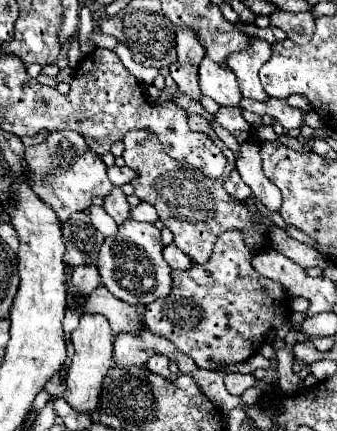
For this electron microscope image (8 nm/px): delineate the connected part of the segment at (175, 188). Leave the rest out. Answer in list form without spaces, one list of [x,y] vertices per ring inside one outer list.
[[[190,115],[188,124],[192,131],[206,133],[222,149],[226,159],[228,159],[224,175],[218,177],[218,179],[204,177],[204,173],[200,173],[192,165],[188,165],[184,161],[170,159],[166,155],[166,151],[162,149],[158,137],[152,131],[145,131],[144,129],[132,130],[122,139],[124,141],[122,157],[126,165],[132,167],[142,177],[142,179],[134,181],[134,195],[138,195],[140,201],[146,201],[146,203],[150,203],[156,209],[158,219],[164,223],[164,227],[168,227],[172,231],[174,243],[188,257],[192,257],[194,263],[206,263],[210,259],[210,253],[212,253],[216,237],[220,233],[228,231],[228,229],[242,229],[244,231],[244,239],[248,241],[250,249],[254,253],[258,253],[258,249],[264,249],[264,239],[254,229],[252,219],[250,219],[250,211],[246,209],[244,203],[238,203],[236,199],[232,199],[224,191],[224,181],[230,177],[230,173],[236,167],[234,153],[226,147],[204,117]]]

